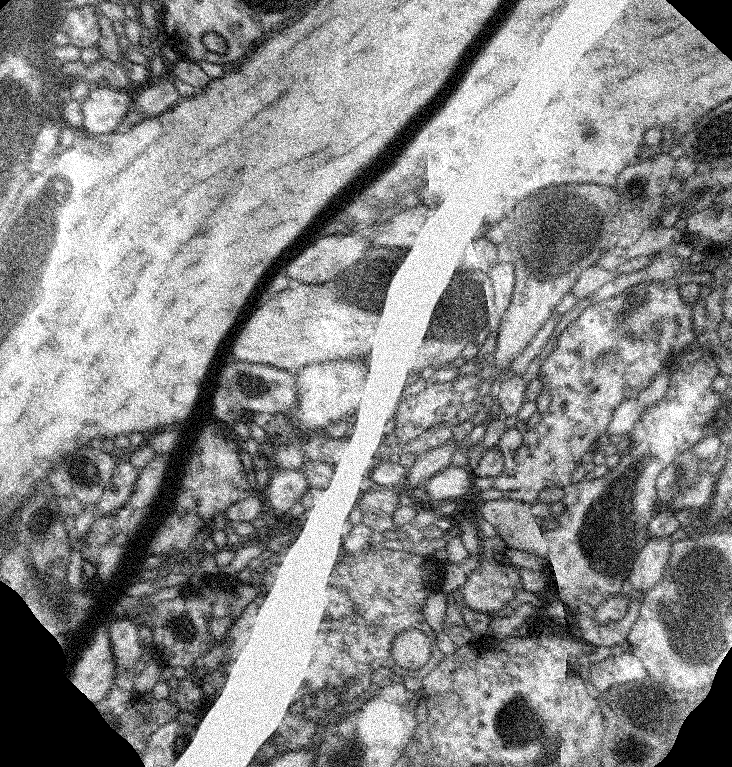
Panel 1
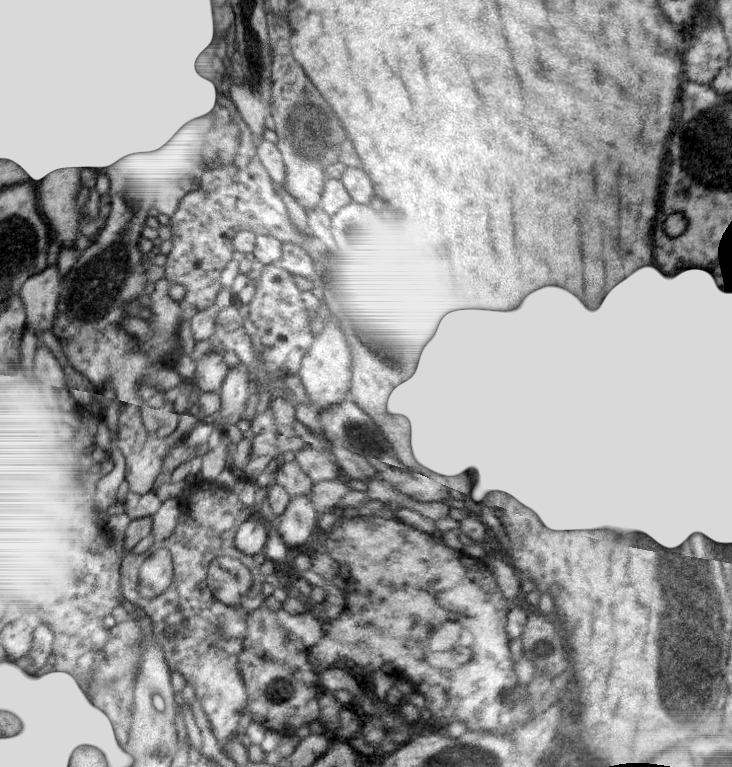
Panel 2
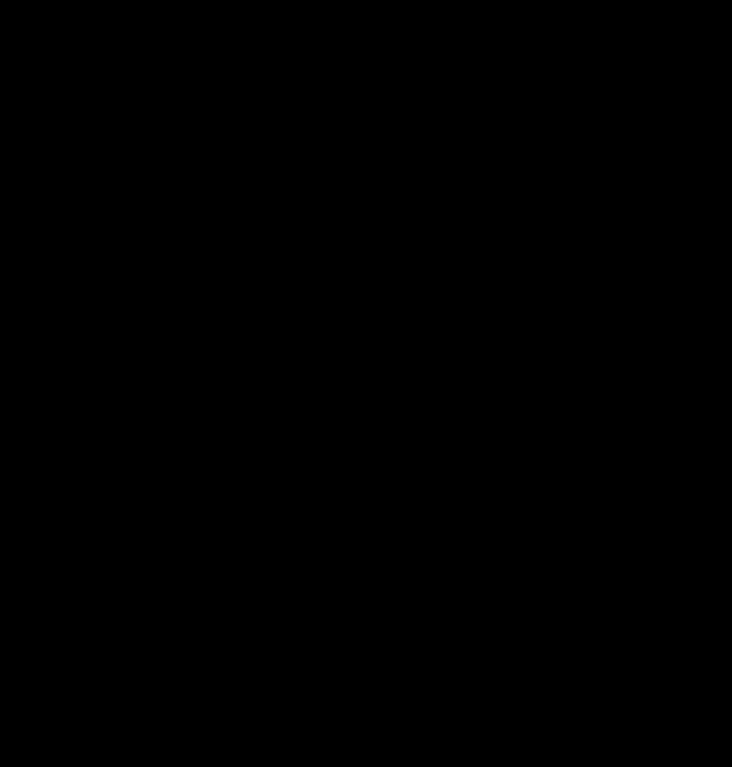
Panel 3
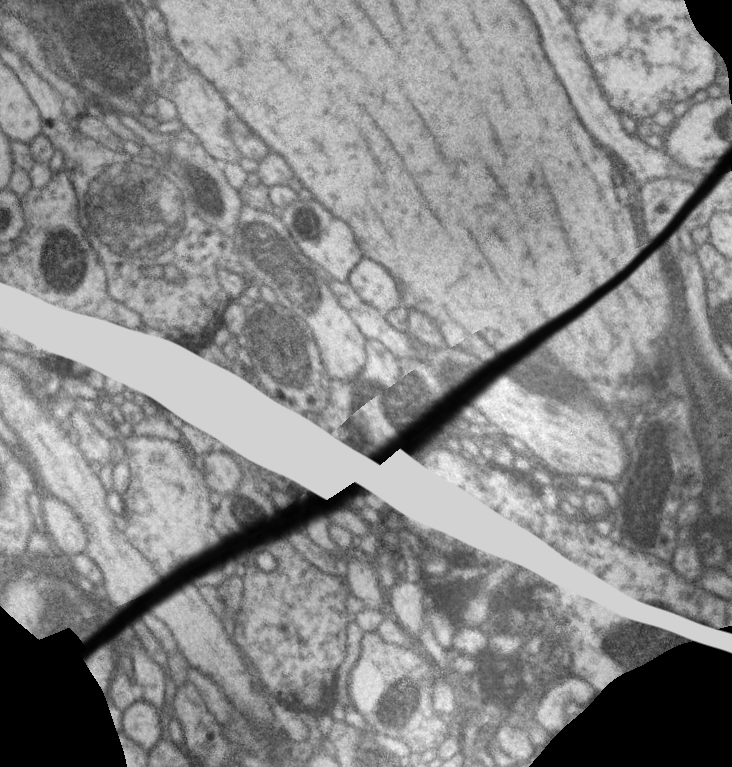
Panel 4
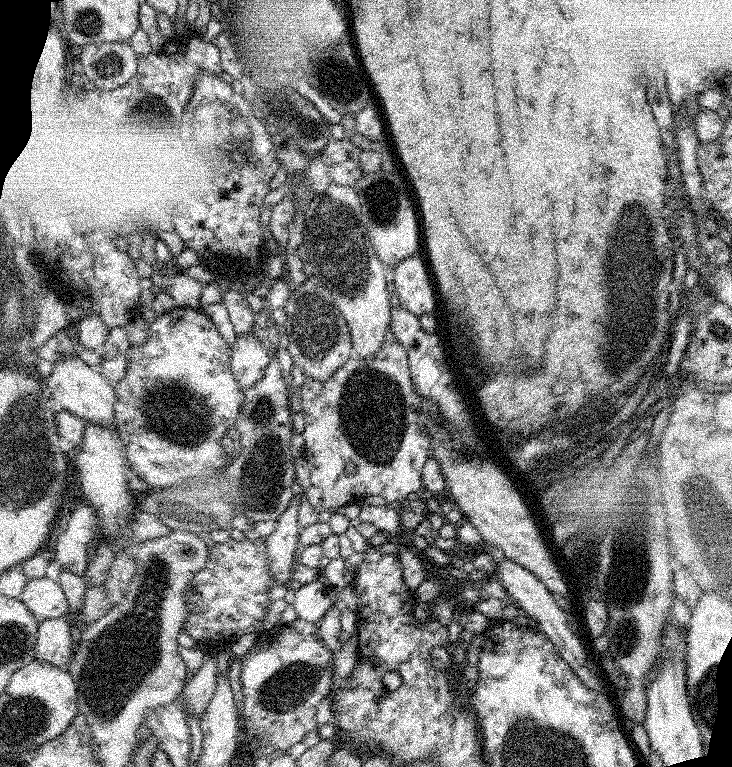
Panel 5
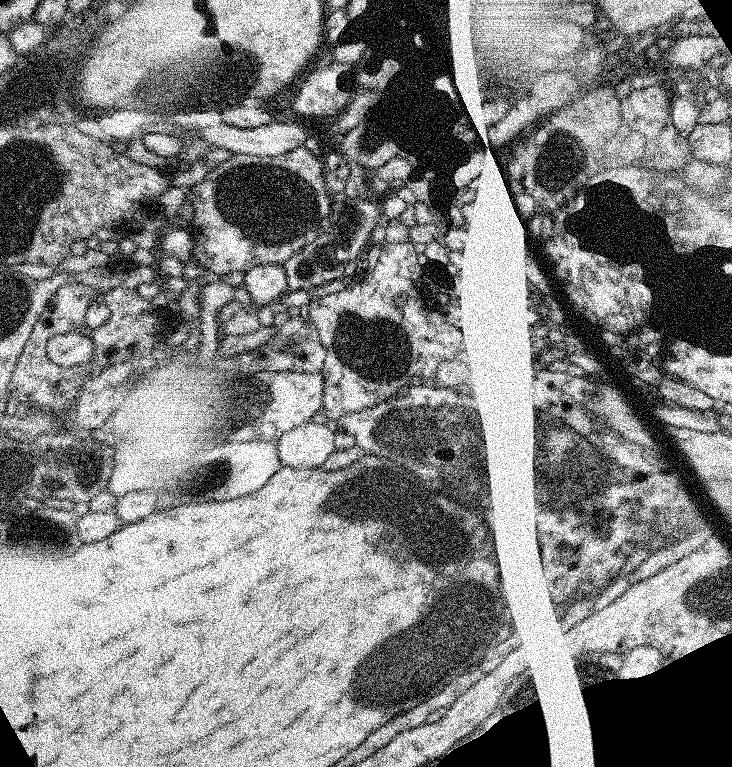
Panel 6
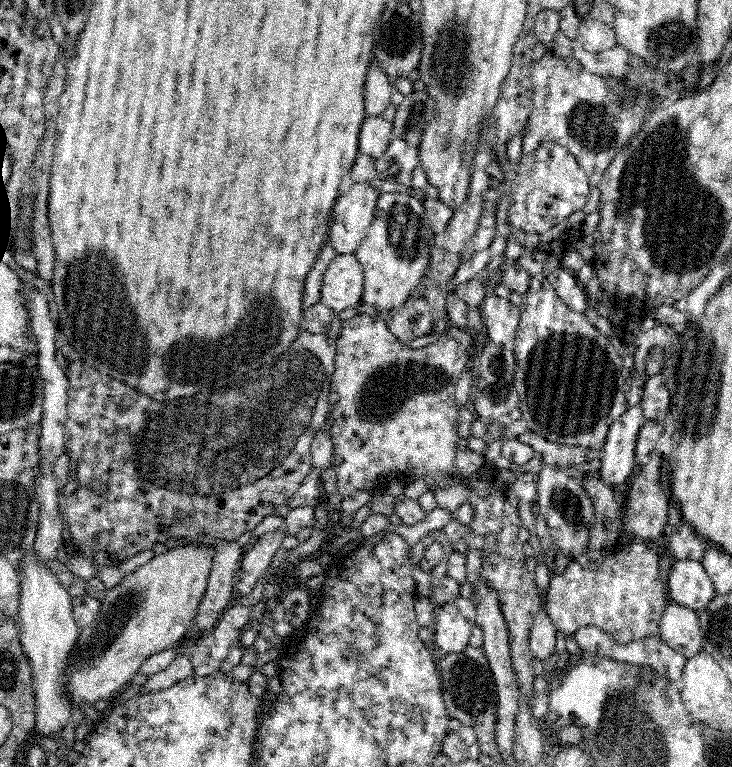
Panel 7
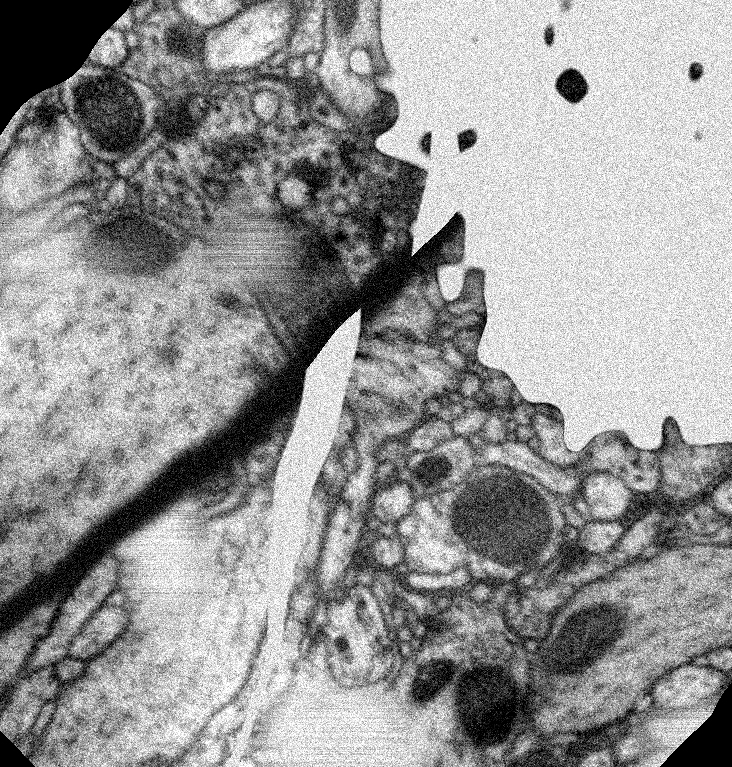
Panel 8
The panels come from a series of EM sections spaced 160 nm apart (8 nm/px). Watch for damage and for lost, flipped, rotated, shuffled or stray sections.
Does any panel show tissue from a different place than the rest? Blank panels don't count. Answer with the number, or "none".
none

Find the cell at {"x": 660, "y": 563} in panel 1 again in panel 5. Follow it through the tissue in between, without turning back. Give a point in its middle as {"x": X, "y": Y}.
{"x": 83, "y": 390}

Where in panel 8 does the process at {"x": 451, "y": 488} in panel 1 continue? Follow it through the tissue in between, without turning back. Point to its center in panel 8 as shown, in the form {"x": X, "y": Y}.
{"x": 387, "y": 505}

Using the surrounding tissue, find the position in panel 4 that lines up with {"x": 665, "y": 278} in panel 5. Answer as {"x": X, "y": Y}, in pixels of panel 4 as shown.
{"x": 602, "y": 186}

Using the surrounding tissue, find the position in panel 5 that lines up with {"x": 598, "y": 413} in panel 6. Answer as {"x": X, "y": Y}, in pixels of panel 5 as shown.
{"x": 508, "y": 499}

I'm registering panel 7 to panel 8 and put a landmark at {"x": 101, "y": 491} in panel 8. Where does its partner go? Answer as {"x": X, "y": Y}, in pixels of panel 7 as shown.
{"x": 237, "y": 143}

